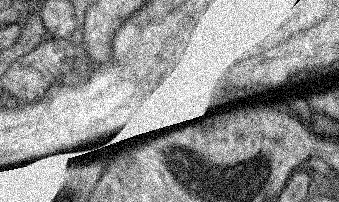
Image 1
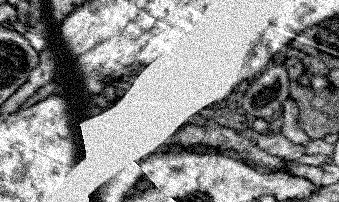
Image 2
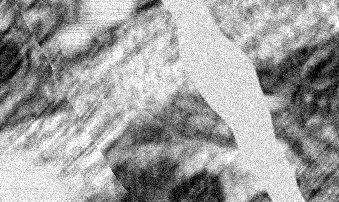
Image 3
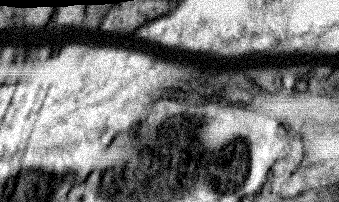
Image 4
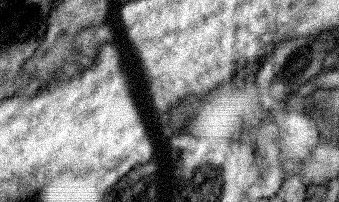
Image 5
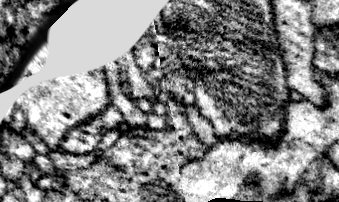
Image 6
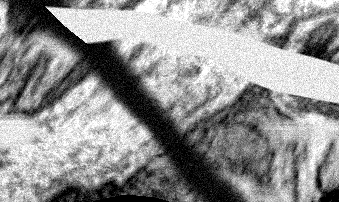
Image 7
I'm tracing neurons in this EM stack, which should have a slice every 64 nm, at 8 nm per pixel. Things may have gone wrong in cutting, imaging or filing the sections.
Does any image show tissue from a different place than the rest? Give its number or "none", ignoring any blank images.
6

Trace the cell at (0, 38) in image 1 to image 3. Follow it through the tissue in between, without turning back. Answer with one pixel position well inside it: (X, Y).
(33, 22)

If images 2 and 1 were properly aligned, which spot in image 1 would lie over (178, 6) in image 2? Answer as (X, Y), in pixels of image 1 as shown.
(291, 40)

